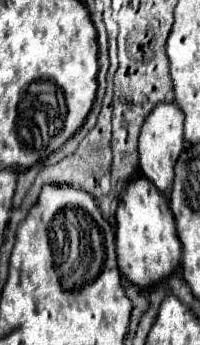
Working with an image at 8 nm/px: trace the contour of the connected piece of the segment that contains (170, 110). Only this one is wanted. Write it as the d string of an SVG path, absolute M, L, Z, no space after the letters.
M160 102L160 106L152 108L152 114L144 120L138 140L138 154L140 154L140 172L162 192L172 186L174 180L174 164L184 148L184 134L182 134L182 110L174 102Z

